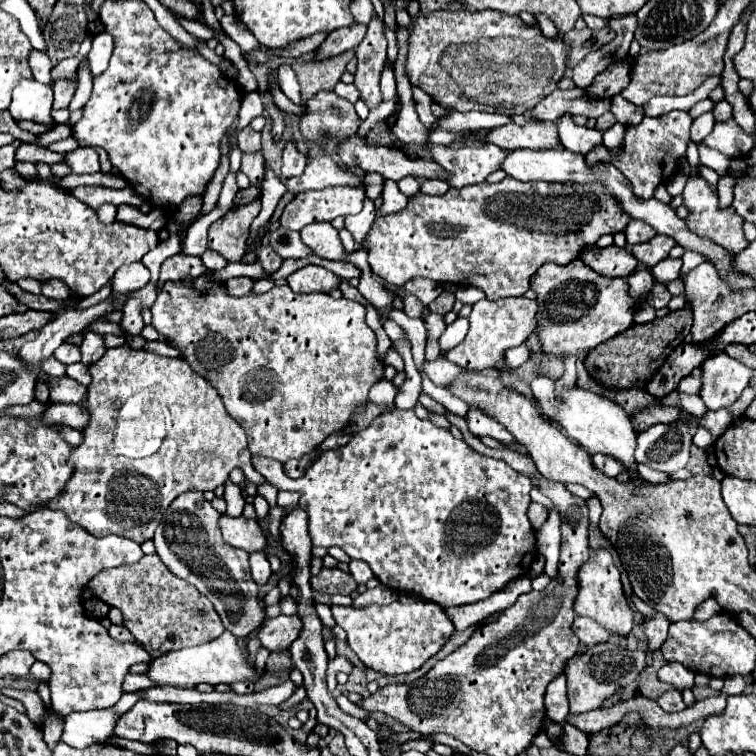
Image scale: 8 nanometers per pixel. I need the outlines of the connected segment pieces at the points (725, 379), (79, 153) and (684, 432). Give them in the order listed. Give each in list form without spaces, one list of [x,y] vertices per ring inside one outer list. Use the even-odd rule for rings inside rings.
[[[721,352],[709,358],[709,362],[701,366],[699,396],[703,398],[709,410],[729,408],[747,388],[747,384],[751,382],[751,376],[753,376],[751,368]]]
[[[77,148],[65,154],[65,164],[73,174],[93,174],[99,172],[99,156],[93,148]]]
[[[679,420],[673,424],[655,424],[639,434],[635,458],[649,468],[677,472],[685,468],[689,460],[689,444],[689,422]]]

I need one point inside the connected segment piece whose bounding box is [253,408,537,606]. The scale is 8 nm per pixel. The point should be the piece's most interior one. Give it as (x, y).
(405, 496)

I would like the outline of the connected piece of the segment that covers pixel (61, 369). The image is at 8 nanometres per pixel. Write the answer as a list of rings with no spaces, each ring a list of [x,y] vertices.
[[[51,356],[41,364],[41,368],[45,370],[45,374],[51,376],[63,376],[66,372],[67,366]]]

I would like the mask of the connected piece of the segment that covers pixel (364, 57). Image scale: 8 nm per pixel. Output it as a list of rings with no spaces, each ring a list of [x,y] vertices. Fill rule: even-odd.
[[[379,16],[371,18],[369,30],[357,48],[357,60],[359,64],[355,72],[355,86],[359,88],[361,98],[369,104],[369,108],[375,108],[381,102],[379,76],[387,60],[385,24]]]

